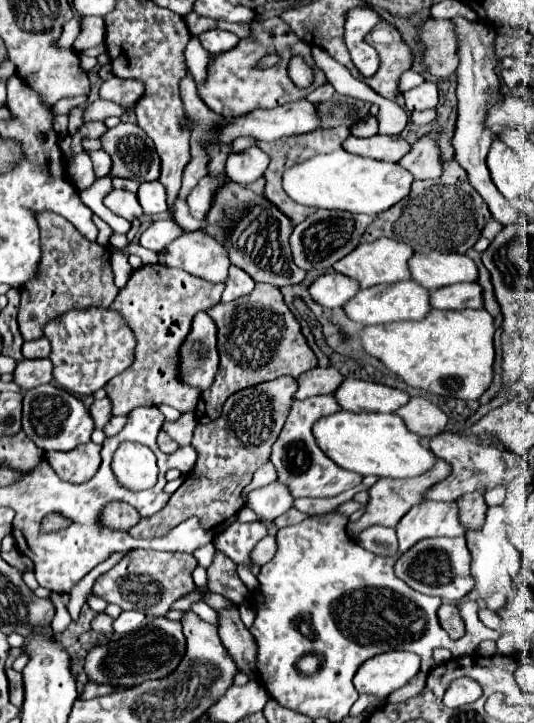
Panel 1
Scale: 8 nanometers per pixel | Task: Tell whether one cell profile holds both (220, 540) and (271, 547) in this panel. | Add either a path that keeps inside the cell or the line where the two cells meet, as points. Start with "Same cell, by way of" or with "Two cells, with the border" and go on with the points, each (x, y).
Two cells, with the border (260, 567), (255, 566), (251, 562), (250, 555), (251, 552), (255, 549), (255, 546), (263, 538), (265, 538), (265, 536), (268, 535)

